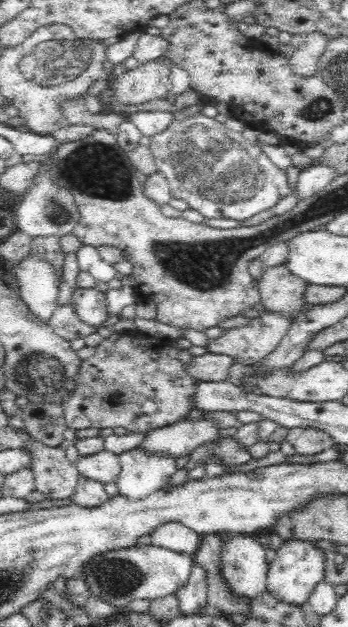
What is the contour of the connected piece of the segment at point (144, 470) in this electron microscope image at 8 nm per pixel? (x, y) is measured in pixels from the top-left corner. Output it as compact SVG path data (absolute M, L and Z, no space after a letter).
M140 448L121 453L118 458L122 464L122 471L116 479L119 494L131 501L143 499L162 489L179 469L174 456Z

